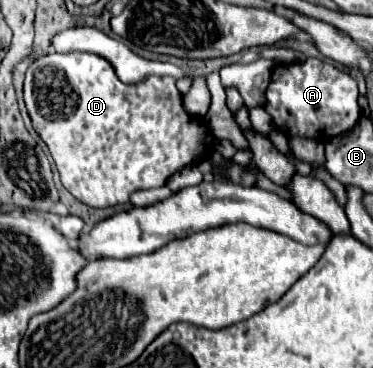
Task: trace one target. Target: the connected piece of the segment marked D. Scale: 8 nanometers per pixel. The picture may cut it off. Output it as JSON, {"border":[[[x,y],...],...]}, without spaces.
{"border":[[[65,52],[37,58],[25,74],[25,106],[33,128],[57,164],[63,186],[93,208],[125,204],[137,190],[165,186],[171,174],[187,164],[201,162],[211,152],[213,138],[205,122],[185,112],[173,78],[153,76],[141,82],[141,86],[125,86],[113,74],[113,66],[95,54]]]}

